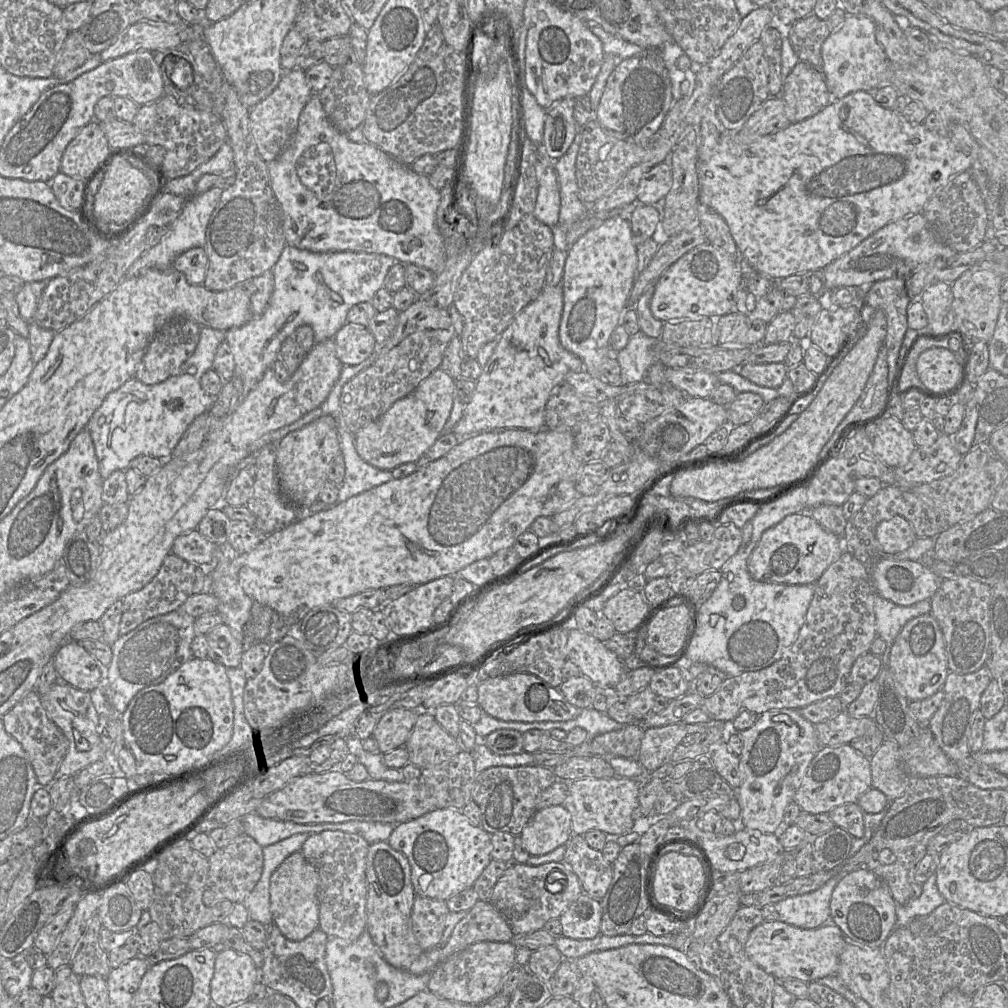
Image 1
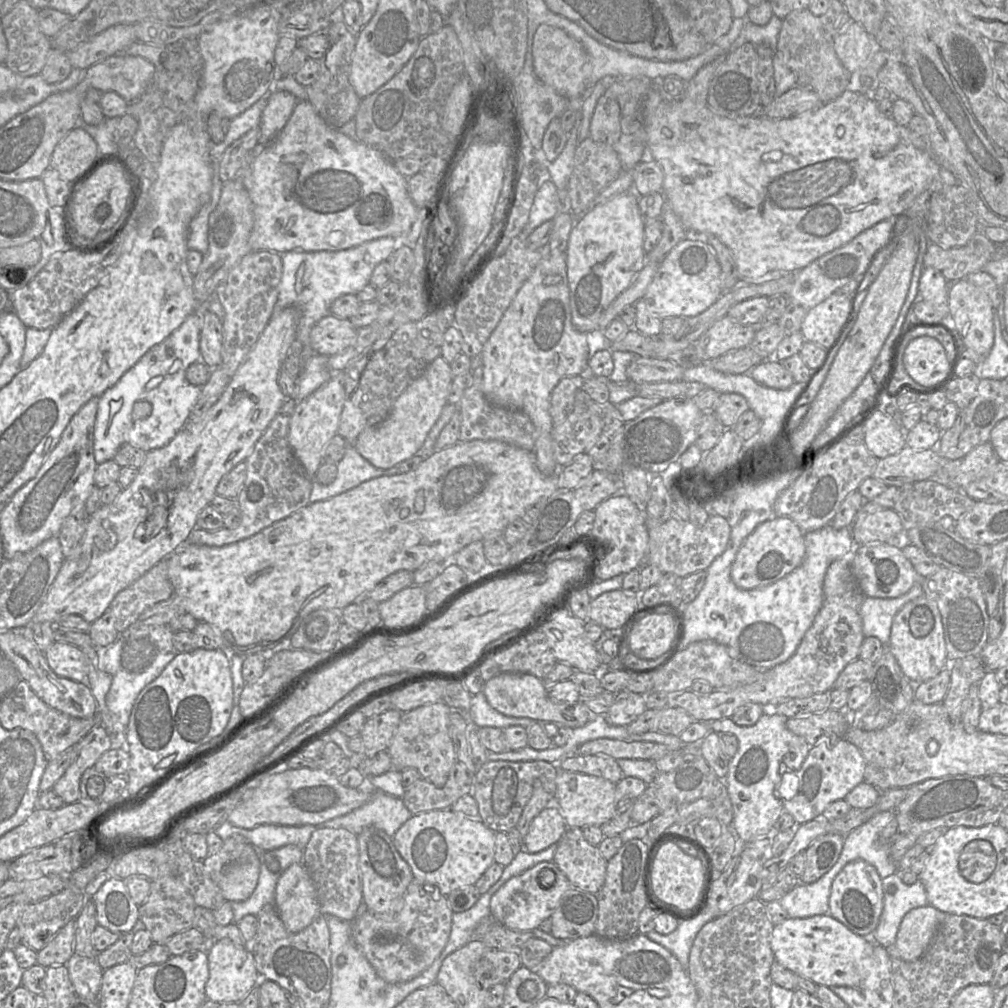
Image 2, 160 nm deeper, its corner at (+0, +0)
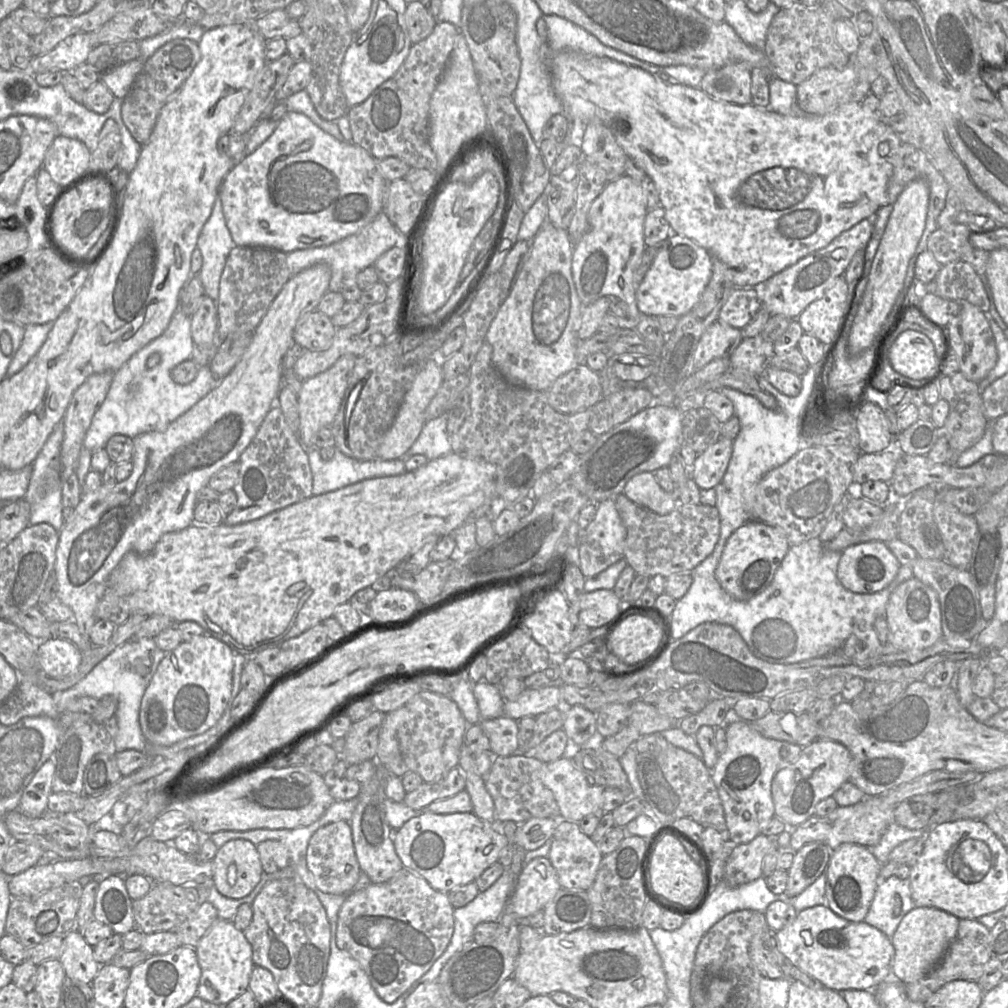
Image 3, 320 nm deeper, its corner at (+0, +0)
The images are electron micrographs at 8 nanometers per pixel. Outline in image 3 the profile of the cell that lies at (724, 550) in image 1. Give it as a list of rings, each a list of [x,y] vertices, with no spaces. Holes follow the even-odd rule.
[[[623,493],[614,497],[616,509],[626,528],[624,559],[636,574],[661,574],[690,572],[709,556],[719,539],[720,516],[716,506],[677,503],[668,514],[659,515],[637,505]]]

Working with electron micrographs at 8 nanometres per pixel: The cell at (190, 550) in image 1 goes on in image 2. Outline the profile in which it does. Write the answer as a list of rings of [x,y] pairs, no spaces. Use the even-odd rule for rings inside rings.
[[[287,398],[285,400],[245,460],[247,475],[243,488],[237,497],[237,505],[242,514],[240,525],[232,530],[226,527],[216,531],[195,528],[188,536],[186,543],[211,547],[222,547],[235,543],[259,533],[310,503],[312,478],[304,472],[288,441],[289,425],[296,405],[295,399]]]

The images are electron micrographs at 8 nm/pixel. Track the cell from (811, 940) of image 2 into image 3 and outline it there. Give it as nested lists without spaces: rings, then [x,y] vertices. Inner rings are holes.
[[[827,904],[797,913],[795,919],[775,933],[778,950],[797,968],[834,991],[874,990],[892,975],[894,946],[882,931],[865,921],[853,922],[835,914]]]

